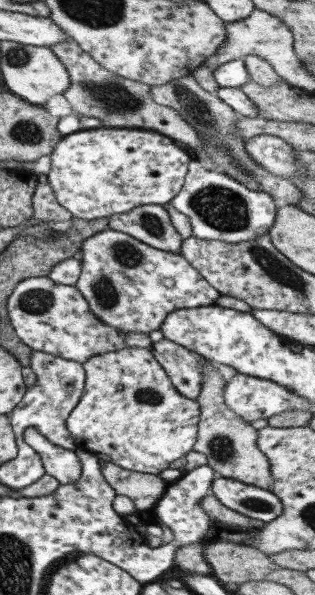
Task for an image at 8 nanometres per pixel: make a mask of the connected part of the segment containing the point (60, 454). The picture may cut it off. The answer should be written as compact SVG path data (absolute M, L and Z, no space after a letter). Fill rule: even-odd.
M26 429L23 433L24 442L30 446L42 460L44 472L55 478L60 485L76 482L81 475L81 464L76 453L56 446L45 439L38 431Z

